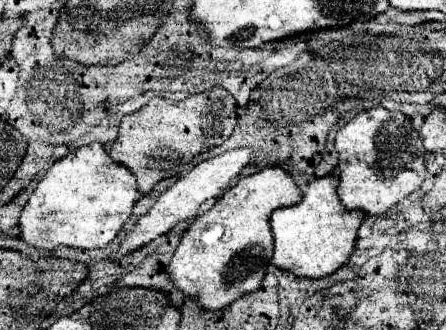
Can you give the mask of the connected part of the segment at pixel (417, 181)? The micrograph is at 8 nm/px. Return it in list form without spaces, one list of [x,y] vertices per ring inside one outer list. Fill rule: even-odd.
[[[383,107],[359,113],[337,133],[335,149],[339,153],[337,195],[349,211],[359,209],[369,215],[383,215],[393,205],[409,197],[415,189],[419,189],[425,179],[425,147],[419,139],[419,133],[411,127],[411,121],[403,113],[391,113]]]

